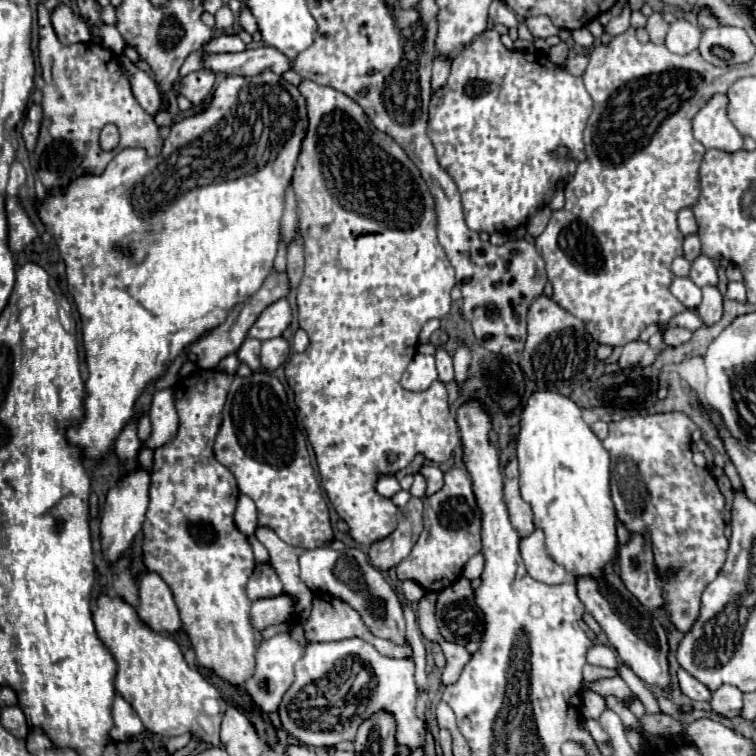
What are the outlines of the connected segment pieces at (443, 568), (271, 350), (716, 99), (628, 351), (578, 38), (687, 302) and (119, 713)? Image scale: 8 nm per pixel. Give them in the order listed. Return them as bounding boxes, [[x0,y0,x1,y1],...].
[[396,468,482,592],[260,336,290,372],[692,94,742,152],[618,340,648,368],[572,28,594,48],[670,278,702,308],[110,694,144,742]]

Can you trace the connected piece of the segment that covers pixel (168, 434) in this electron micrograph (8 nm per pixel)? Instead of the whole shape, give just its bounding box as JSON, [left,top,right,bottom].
[144,388,178,450]

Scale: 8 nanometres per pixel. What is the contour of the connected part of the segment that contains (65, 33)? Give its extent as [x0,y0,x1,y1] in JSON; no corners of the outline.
[52,4,91,46]

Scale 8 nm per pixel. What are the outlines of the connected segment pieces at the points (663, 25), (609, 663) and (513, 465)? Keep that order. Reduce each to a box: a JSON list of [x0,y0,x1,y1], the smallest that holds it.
[[646,12,668,44],[588,644,616,668],[504,458,534,538]]

